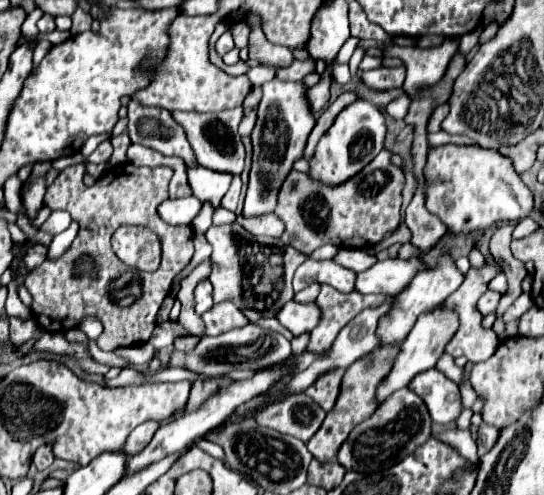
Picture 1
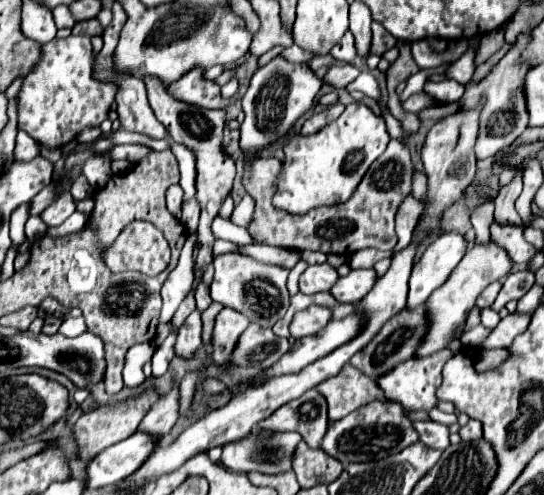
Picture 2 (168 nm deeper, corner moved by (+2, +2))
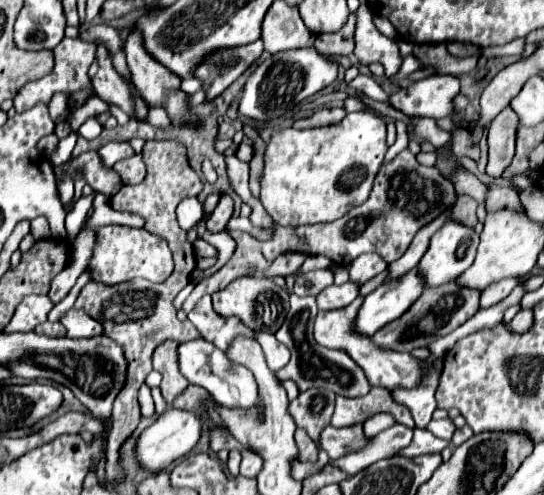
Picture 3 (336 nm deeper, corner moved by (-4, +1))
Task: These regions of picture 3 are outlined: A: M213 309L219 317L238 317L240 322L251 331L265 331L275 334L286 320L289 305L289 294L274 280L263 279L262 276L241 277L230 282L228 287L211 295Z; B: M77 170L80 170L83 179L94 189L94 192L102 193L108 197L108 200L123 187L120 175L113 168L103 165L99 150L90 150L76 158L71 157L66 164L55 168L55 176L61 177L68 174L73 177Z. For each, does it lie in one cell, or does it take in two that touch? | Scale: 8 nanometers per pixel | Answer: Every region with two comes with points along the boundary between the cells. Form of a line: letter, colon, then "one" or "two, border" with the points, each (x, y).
A: one
B: one

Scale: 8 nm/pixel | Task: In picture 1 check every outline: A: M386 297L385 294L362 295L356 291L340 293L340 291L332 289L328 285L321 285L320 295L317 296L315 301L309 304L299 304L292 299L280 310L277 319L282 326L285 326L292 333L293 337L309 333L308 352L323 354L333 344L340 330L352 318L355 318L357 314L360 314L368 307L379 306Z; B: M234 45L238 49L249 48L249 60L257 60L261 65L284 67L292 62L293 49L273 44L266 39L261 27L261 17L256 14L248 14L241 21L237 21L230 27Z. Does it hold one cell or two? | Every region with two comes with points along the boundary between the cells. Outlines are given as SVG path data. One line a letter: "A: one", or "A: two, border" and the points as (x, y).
A: two, border (316, 300), (322, 315), (318, 324), (308, 332)
B: two, border (243, 20), (249, 27), (249, 47)

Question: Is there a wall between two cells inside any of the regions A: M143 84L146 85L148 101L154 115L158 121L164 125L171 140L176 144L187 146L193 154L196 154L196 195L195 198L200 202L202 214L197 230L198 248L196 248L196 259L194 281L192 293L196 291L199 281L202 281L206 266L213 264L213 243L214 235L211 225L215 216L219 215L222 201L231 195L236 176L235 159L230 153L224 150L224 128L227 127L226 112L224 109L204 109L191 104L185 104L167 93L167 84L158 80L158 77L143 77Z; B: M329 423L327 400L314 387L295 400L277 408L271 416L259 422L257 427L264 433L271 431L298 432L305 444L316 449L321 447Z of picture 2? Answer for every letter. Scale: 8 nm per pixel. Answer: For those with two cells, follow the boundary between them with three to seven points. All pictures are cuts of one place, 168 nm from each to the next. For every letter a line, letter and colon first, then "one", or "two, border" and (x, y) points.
A: one
B: one

